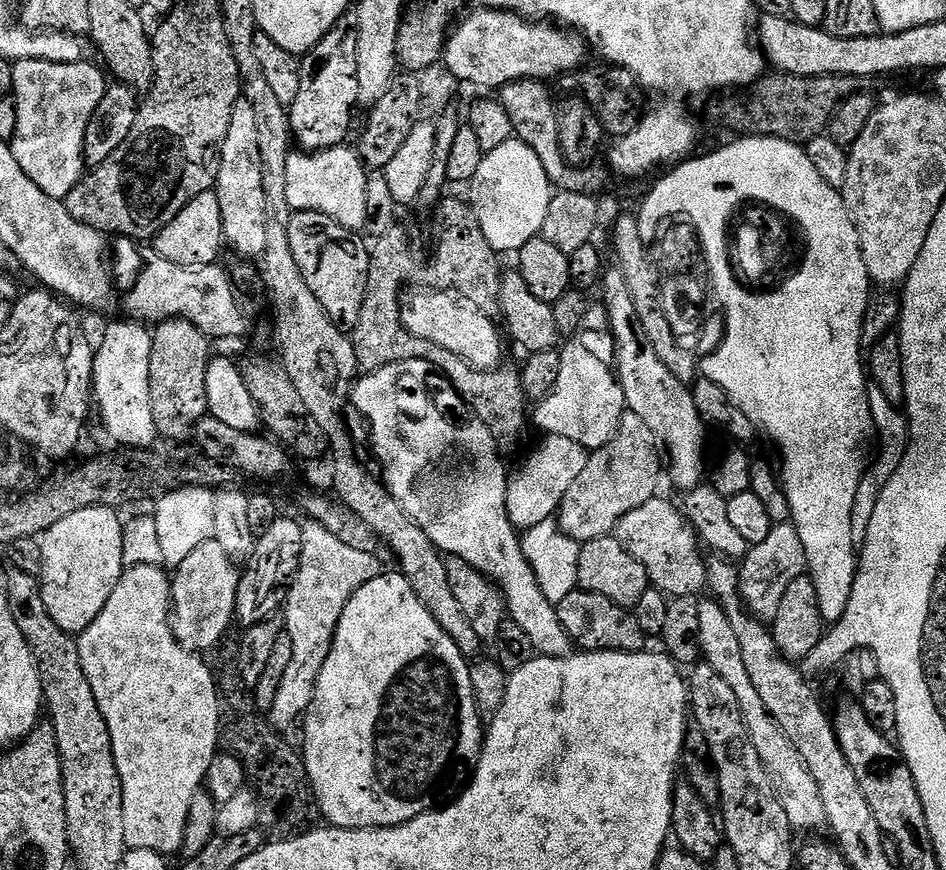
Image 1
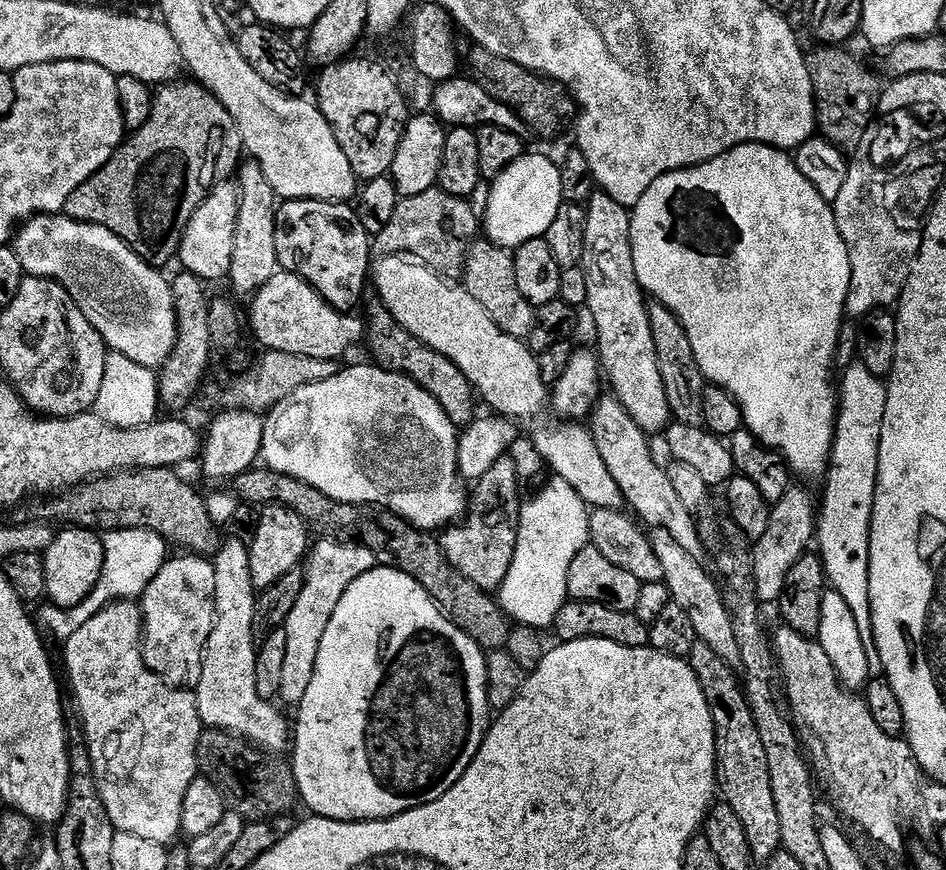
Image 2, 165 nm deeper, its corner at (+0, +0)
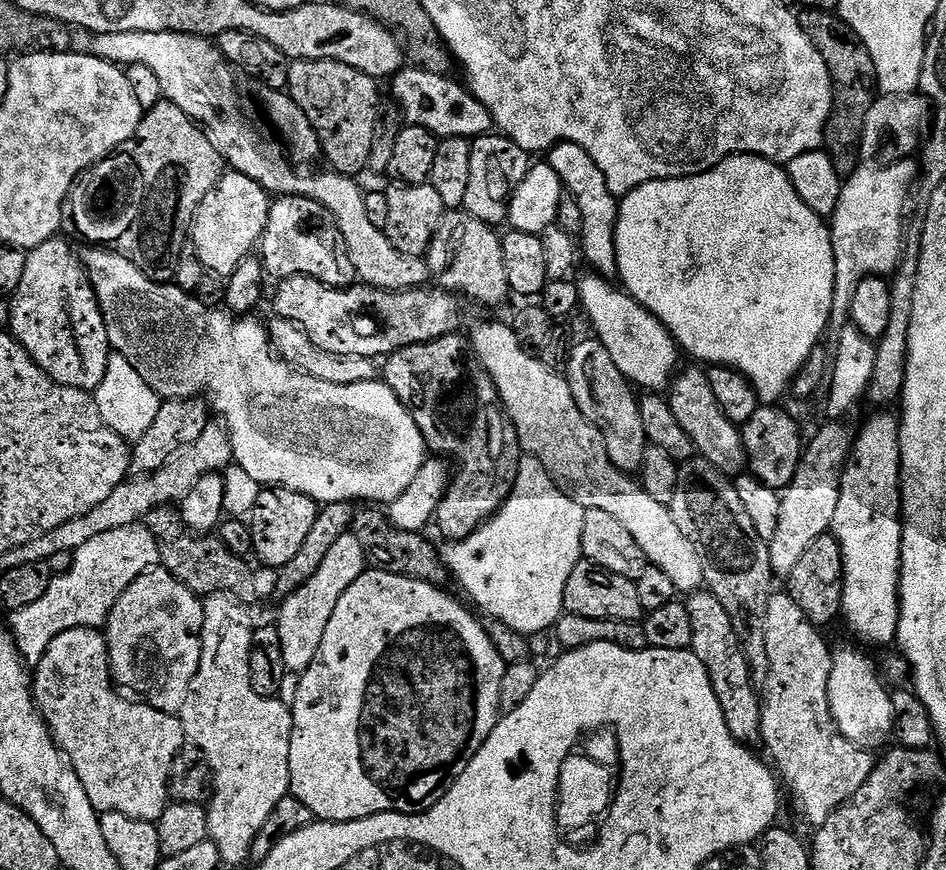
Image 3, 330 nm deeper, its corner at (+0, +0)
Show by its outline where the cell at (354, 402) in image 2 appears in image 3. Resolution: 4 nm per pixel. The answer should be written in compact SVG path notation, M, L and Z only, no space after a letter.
M88 246L85 249L85 252L82 252L82 263L92 283L94 294L98 298L102 318L106 322L106 334L111 351L122 353L126 362L130 362L130 366L134 366L134 370L138 370L138 374L142 374L144 381L165 401L200 398L205 392L208 395L207 407L215 415L217 412L218 415L224 416L222 424L228 430L235 466L246 470L246 473L250 474L256 483L261 486L298 490L298 494L306 494L320 506L334 502L361 502L360 500L368 500L364 502L371 502L376 506L387 506L394 498L398 498L398 494L402 494L402 490L406 490L406 486L410 486L410 482L414 482L418 470L422 470L425 460L429 459L430 449L410 409L398 398L398 394L392 387L384 383L383 379L377 378L338 386L334 382L322 382L318 378L310 378L306 373L291 368L286 361L276 355L272 347L272 339L269 338L267 327L263 323L248 320L252 318L237 318L227 310L208 308L193 293L182 291L176 287L175 283L158 284L155 280L151 280L137 264L133 264L125 256L119 256L109 249L99 246Z

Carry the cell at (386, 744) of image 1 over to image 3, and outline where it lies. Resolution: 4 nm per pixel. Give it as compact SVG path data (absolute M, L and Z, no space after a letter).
M365 570L356 579L354 586L350 586L350 590L346 590L346 594L342 594L342 598L338 598L338 607L334 609L334 614L330 617L329 624L326 625L326 634L322 634L322 646L318 650L312 665L299 677L300 685L296 688L296 697L290 700L292 710L292 737L290 738L290 782L292 786L290 792L291 795L297 796L302 802L306 802L306 806L310 806L313 817L320 822L345 824L351 820L361 820L367 816L377 816L383 812L402 812L405 816L415 816L418 812L430 810L435 804L442 802L446 790L450 790L450 786L454 786L454 782L462 774L462 770L466 770L466 766L470 766L470 758L474 758L474 754L478 754L482 742L486 742L486 738L490 738L496 721L502 715L500 691L502 690L502 678L506 665L503 658L498 654L498 650L494 650L494 642L490 638L490 634L484 629L483 623L479 619L476 621L454 597L447 596L443 587L427 584L421 580L411 580L409 576L396 576L392 572L383 570L375 571Z

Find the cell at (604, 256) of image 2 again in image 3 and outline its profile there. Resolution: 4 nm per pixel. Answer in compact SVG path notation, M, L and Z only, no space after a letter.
M557 144L547 153L546 163L552 167L567 195L573 196L582 210L582 230L578 243L583 263L588 263L597 276L612 278L617 275L616 267L616 220L620 217L618 198L610 194L610 186L606 186L606 174L598 170L598 162L582 150L577 144Z

